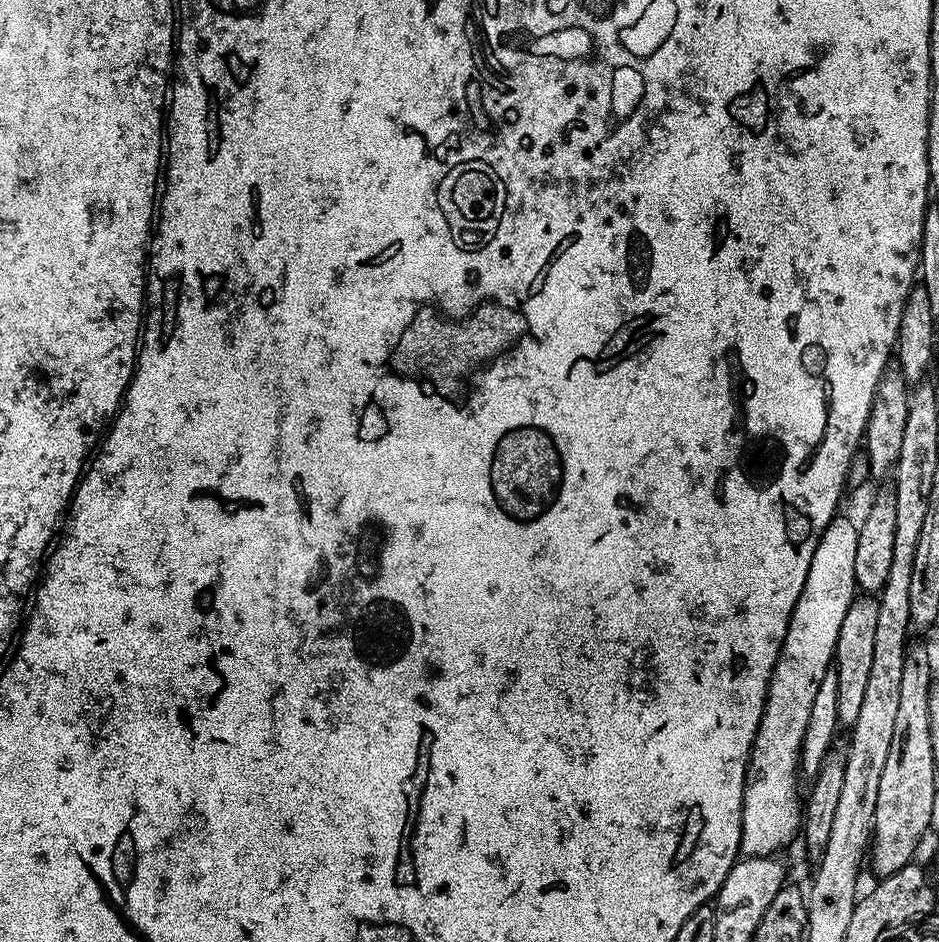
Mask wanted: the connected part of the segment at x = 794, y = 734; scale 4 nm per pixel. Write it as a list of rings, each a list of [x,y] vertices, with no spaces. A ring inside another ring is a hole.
[[[838,514],[826,526],[818,546],[814,550],[814,558],[810,562],[810,570],[806,574],[806,586],[794,606],[794,614],[790,618],[790,626],[786,630],[786,638],[782,642],[782,650],[778,654],[778,662],[772,671],[772,681],[768,687],[768,697],[764,703],[764,713],[760,719],[760,729],[756,732],[756,741],[752,743],[752,754],[748,758],[748,772],[744,775],[744,805],[742,806],[742,834],[740,835],[740,851],[745,857],[770,856],[779,853],[779,848],[784,848],[792,839],[797,839],[802,828],[802,792],[796,789],[798,781],[798,769],[800,767],[800,747],[802,738],[806,734],[806,722],[810,722],[810,706],[814,706],[814,694],[818,694],[818,682],[826,674],[826,670],[833,667],[836,654],[836,643],[838,642],[838,630],[842,630],[842,618],[846,618],[846,610],[850,610],[852,601],[857,595],[858,589],[854,578],[854,553],[858,550],[858,534],[860,533],[857,521],[847,520],[844,514]]]

